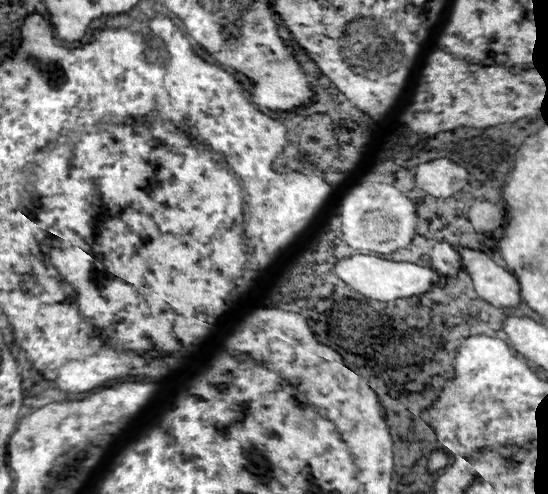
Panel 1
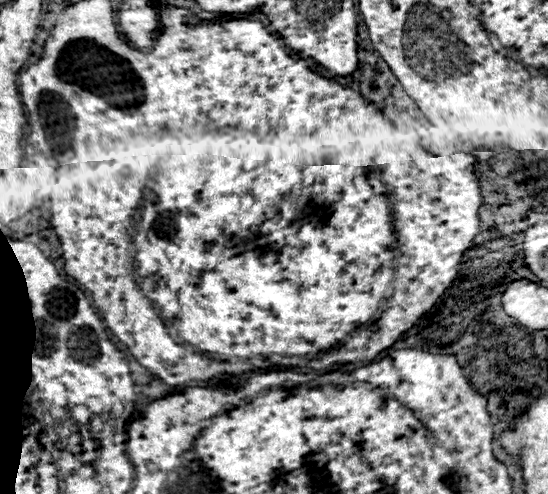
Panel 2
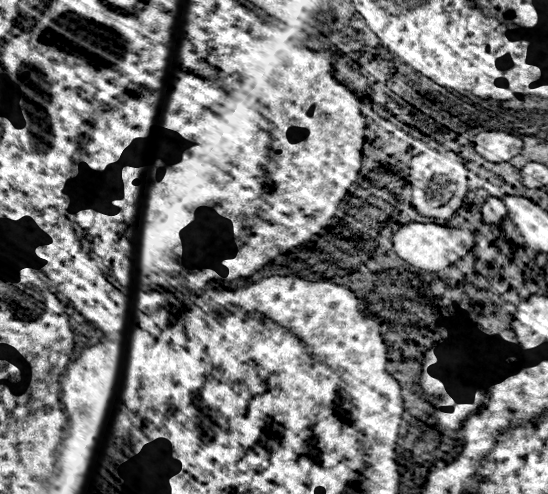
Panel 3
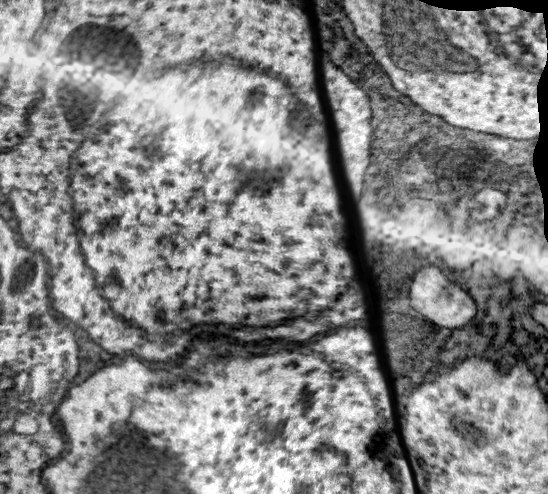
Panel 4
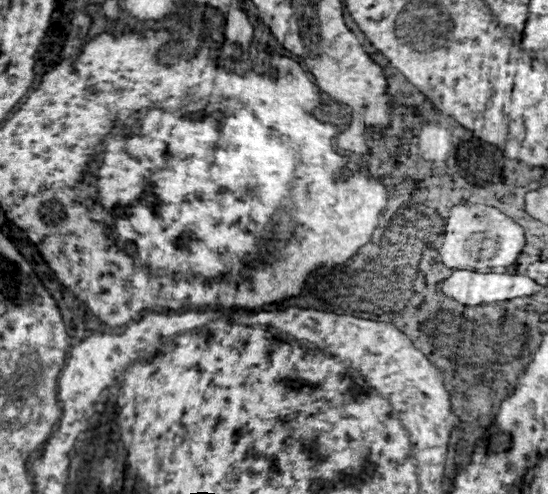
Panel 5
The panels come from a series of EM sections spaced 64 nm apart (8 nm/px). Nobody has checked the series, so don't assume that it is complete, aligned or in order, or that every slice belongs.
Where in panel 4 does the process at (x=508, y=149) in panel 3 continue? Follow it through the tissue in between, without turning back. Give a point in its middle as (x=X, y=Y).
(x=489, y=203)

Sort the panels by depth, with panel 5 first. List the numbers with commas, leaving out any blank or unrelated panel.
5, 1, 3, 2, 4

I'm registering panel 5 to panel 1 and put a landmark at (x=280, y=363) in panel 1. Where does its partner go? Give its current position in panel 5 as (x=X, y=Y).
(x=343, y=355)

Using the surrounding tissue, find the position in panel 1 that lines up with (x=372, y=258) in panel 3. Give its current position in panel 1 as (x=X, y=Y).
(x=312, y=284)

